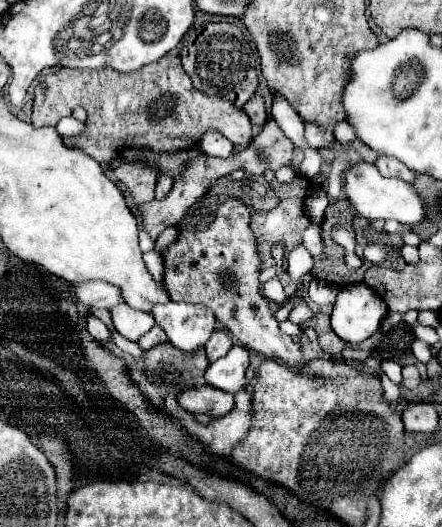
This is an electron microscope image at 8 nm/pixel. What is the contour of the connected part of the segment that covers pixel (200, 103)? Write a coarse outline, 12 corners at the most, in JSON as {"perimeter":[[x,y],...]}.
{"perimeter":[[177,55],[133,73],[59,69],[33,125],[87,111],[85,151],[177,153],[217,129],[251,143],[243,109],[197,91]]}

